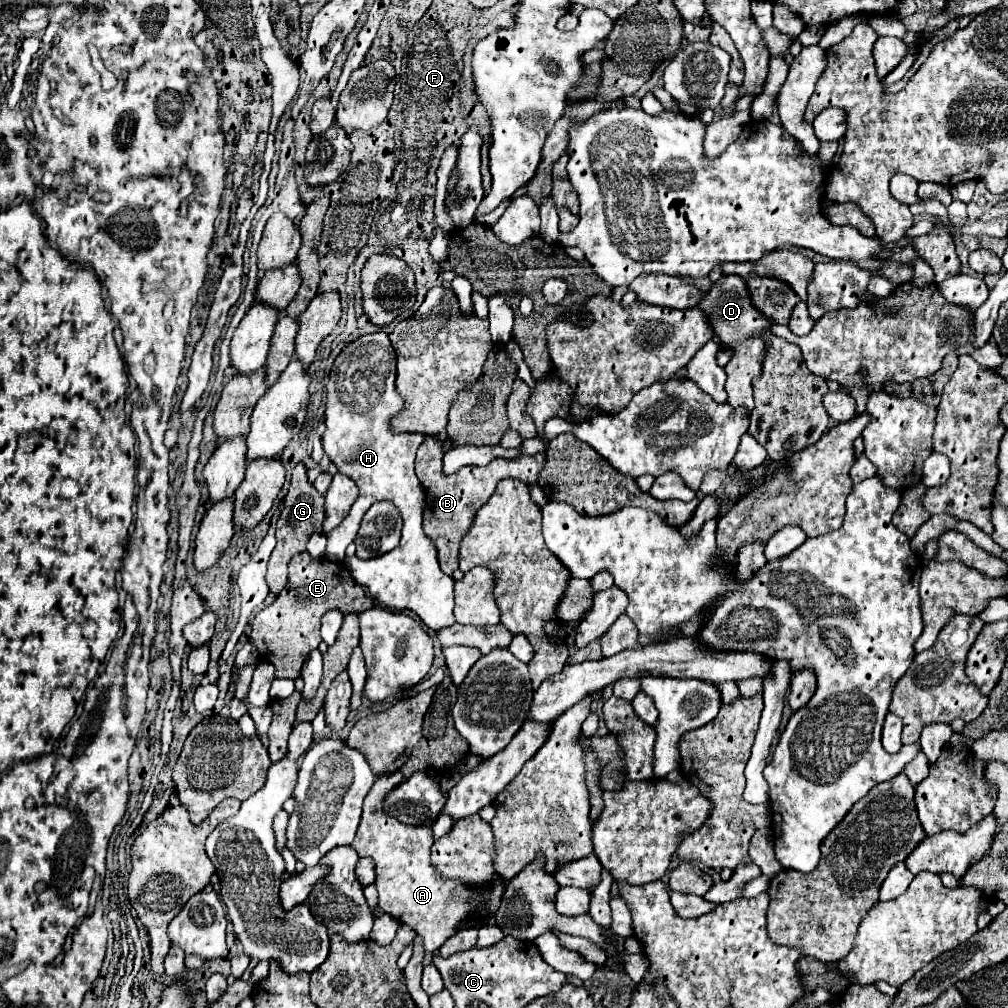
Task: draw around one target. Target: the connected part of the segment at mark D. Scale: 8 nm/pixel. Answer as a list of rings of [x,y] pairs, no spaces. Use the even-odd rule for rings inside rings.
[[[724,274],[716,280],[710,290],[698,302],[698,308],[706,314],[708,324],[714,330],[714,336],[720,338],[720,346],[732,354],[730,362],[724,366],[726,378],[726,392],[730,406],[746,406],[748,410],[754,408],[752,398],[752,380],[762,374],[762,360],[768,354],[768,342],[772,336],[774,320],[766,318],[754,304],[746,280],[736,274]],[[760,332],[760,334],[754,334]]]

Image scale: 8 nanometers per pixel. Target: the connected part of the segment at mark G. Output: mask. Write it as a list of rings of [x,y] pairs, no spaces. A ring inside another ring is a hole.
[[[300,462],[292,470],[292,480],[290,480],[288,494],[282,500],[282,514],[280,514],[278,526],[276,526],[276,540],[278,540],[278,544],[276,544],[276,548],[274,548],[272,556],[270,556],[268,572],[266,572],[266,582],[268,582],[270,592],[274,596],[286,586],[286,576],[288,576],[286,564],[290,562],[290,558],[294,554],[300,554],[300,552],[306,550],[306,544],[308,544],[308,540],[310,540],[310,536],[314,532],[322,534],[322,522],[324,522],[324,518],[326,518],[326,512],[324,512],[324,496],[308,480],[306,466]]]

